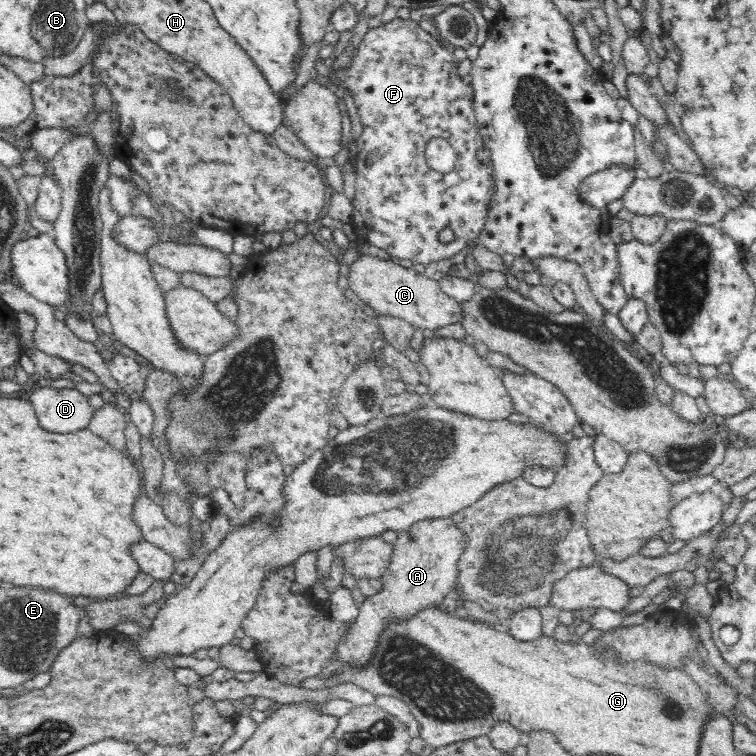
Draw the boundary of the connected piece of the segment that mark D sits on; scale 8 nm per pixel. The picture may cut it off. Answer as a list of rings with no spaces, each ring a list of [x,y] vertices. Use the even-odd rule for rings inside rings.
[[[40,387],[29,397],[40,426],[53,433],[73,433],[86,429],[94,409],[86,395],[74,388]]]

